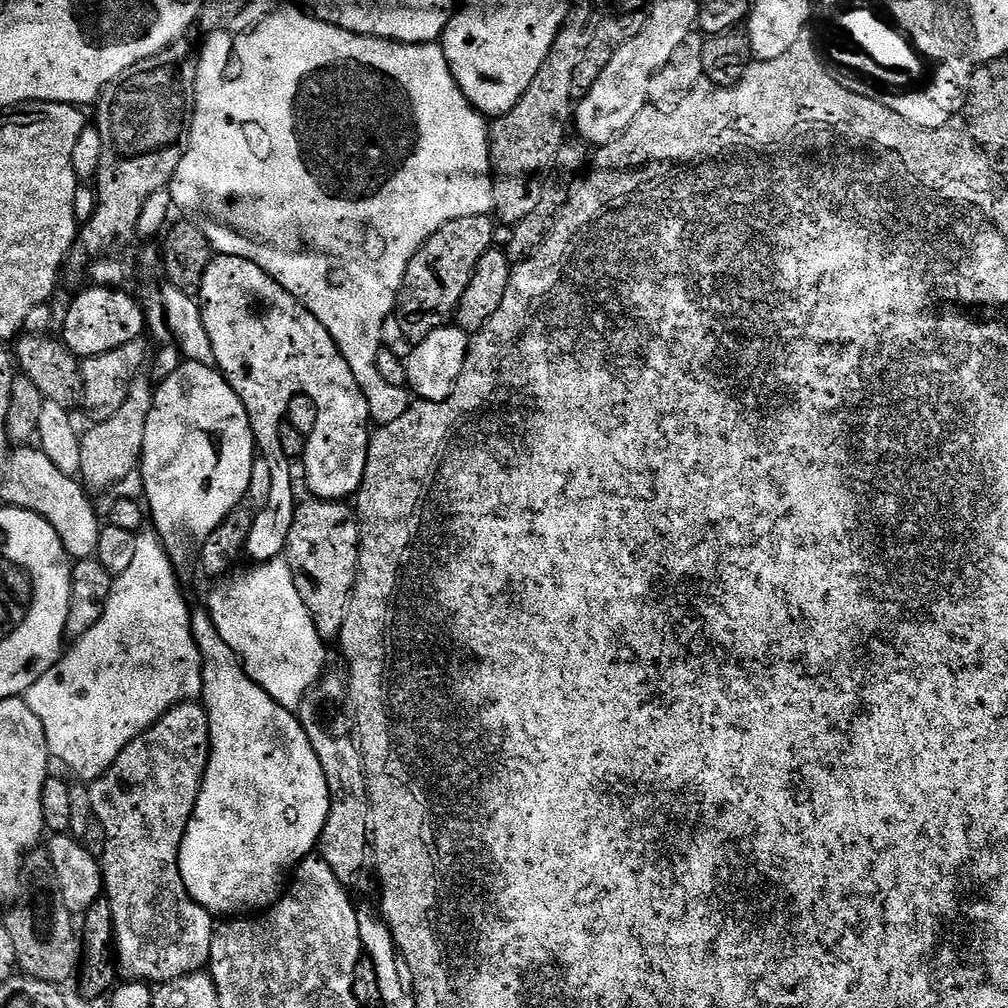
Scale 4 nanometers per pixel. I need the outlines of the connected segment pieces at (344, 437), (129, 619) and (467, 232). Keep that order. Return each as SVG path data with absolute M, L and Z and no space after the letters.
M213 255L210 266L206 266L206 274L202 274L198 303L202 310L202 322L206 322L206 334L210 334L210 346L214 346L216 368L224 375L234 394L238 394L252 423L259 459L270 466L270 502L253 515L246 549L247 555L253 556L253 561L267 562L283 557L294 511L292 484L288 481L290 461L286 454L282 454L282 441L278 438L280 425L286 420L289 402L296 396L308 396L318 410L318 426L314 426L306 438L306 461L312 471L308 484L312 487L311 495L315 499L333 499L337 502L355 497L366 474L370 439L368 403L358 386L358 378L354 378L354 370L350 370L326 326L322 326L322 322L318 322L318 318L314 318L314 314L310 314L310 310L299 304L281 284L274 282L266 270L254 266L254 262L246 258Z
M152 530L141 531L136 538L136 552L131 565L124 573L115 577L112 581L110 598L102 610L102 618L98 618L96 625L90 630L86 630L84 637L75 641L71 645L72 649L69 652L67 649L60 659L57 660L54 667L46 670L46 674L42 674L42 678L38 678L38 682L34 682L34 686L28 688L26 699L30 710L34 710L38 722L42 722L42 730L46 730L49 757L53 761L61 760L76 775L75 779L77 781L91 782L102 778L102 774L106 774L106 770L110 770L110 766L114 766L114 758L118 758L118 754L122 754L122 750L126 750L126 746L130 742L134 742L134 738L138 738L154 722L158 722L158 718L162 718L162 714L169 712L175 704L196 702L201 699L200 657L192 642L191 609L189 604L186 604L184 596L179 589L180 587L182 586L179 576L176 574L176 569L170 562L169 555L166 554L165 548L161 544L160 537Z
M491 215L487 216L471 216L470 218L454 218L454 222L446 222L446 226L442 226L442 230L438 230L425 244L417 250L414 258L408 264L408 269L404 275L404 281L400 287L400 298L396 301L395 319L400 321L402 326L402 334L406 334L406 338L413 342L419 342L426 339L434 330L445 327L455 317L456 307L462 298L462 294L466 294L466 286L470 286L470 278L474 278L474 270L478 266L478 262L482 258L482 254L486 254L489 248L493 247L494 240L492 235L495 234L497 225L494 223Z

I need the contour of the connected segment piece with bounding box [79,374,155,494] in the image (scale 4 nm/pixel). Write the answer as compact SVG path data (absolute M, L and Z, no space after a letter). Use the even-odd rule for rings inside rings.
M146 374L136 376L134 382L130 384L130 393L114 417L93 423L83 434L80 440L81 465L79 466L79 479L87 491L97 494L104 490L109 491L113 485L126 478L127 474L132 474L139 469L142 454L142 443L145 442L146 418L149 417L150 407L153 405L153 394L155 392L151 377Z

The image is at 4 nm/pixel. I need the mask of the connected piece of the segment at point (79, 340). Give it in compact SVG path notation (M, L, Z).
M88 286L85 292L72 296L72 305L62 331L64 345L77 358L87 358L106 354L106 350L118 350L126 342L134 342L145 335L145 310L134 295L127 296L120 288L100 288Z

